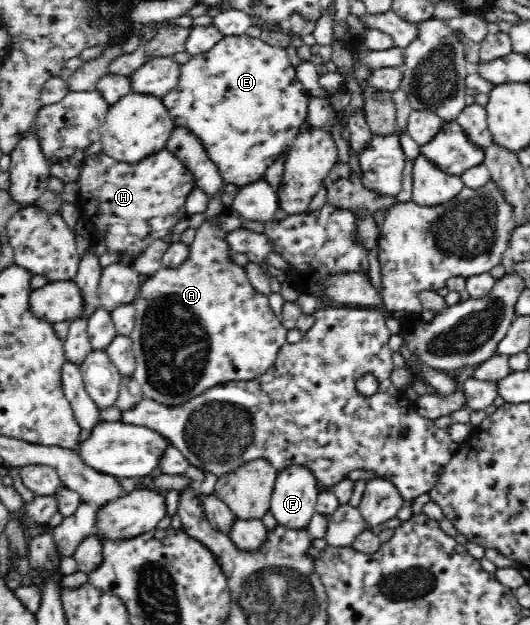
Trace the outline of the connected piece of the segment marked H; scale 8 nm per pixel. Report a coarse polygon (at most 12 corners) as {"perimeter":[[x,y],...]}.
{"perimeter":[[166,148],[92,155],[77,182],[94,242],[132,268],[195,186]]}

